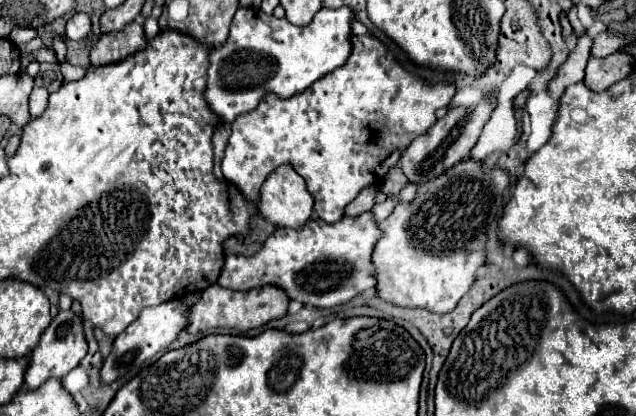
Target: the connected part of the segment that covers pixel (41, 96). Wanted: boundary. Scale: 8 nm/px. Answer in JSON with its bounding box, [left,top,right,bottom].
[30,88,48,118]

